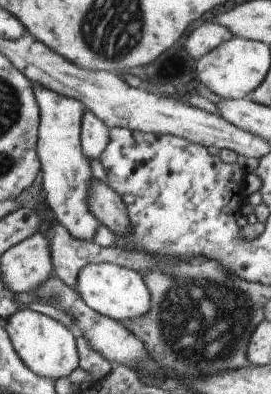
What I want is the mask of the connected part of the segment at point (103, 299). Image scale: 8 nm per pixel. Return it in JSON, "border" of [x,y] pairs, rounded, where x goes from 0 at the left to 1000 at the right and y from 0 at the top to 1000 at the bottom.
{"border":[[[413,668],[314,673],[299,678],[277,723],[284,723],[292,754],[328,784],[417,815],[498,810],[550,789],[550,764],[557,764],[550,741],[528,718],[520,695],[487,683]]]}

